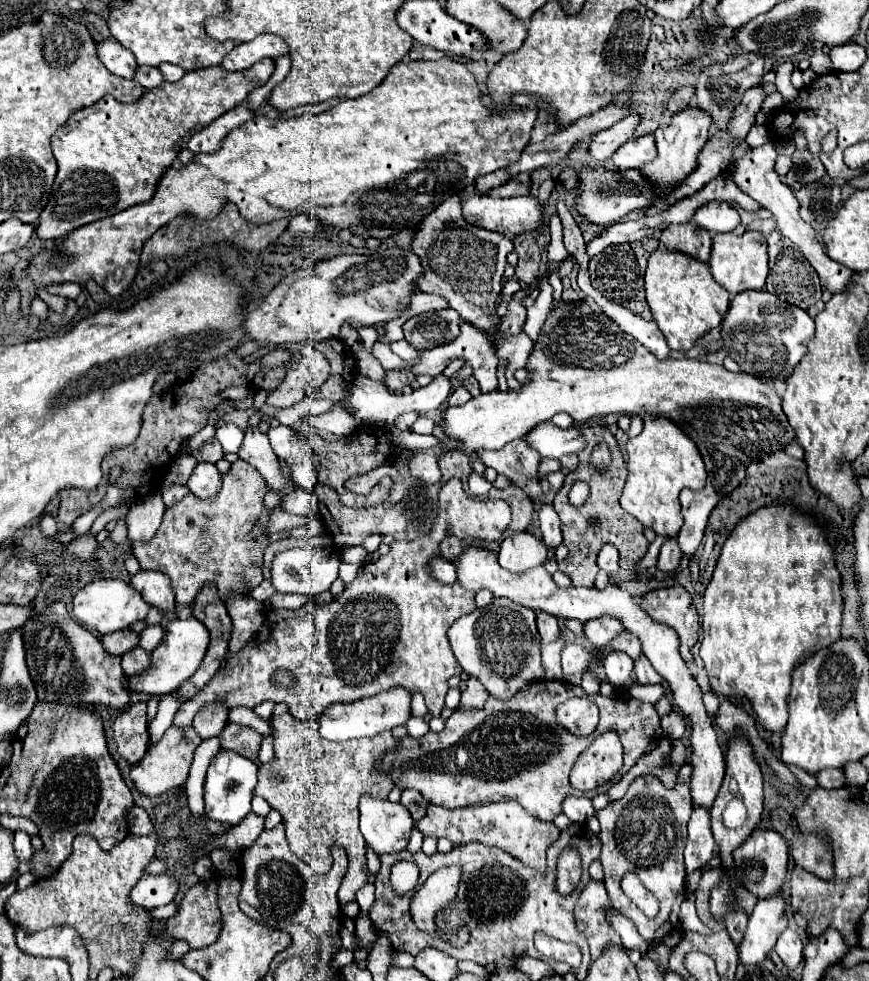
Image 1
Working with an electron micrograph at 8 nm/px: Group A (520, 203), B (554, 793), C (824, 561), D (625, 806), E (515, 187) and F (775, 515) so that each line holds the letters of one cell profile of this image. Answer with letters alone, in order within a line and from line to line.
A
B
C F
D
E

